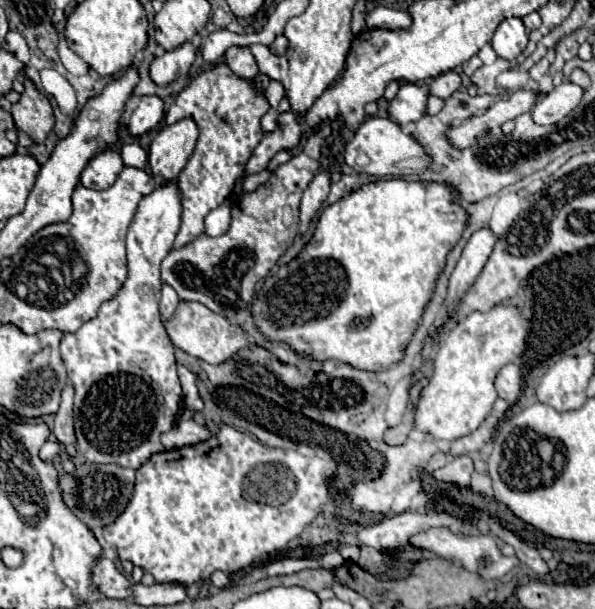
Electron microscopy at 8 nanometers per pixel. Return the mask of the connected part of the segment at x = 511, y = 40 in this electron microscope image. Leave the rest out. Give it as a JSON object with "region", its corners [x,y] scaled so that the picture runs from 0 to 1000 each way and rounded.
{"region":[[[871,28],[847,31],[837,41],[837,48],[834,48],[830,61],[827,61],[830,84],[837,87],[837,94],[854,97],[854,100],[867,97],[881,84],[884,71],[887,71],[884,44],[881,44],[877,31],[871,31]]]}

